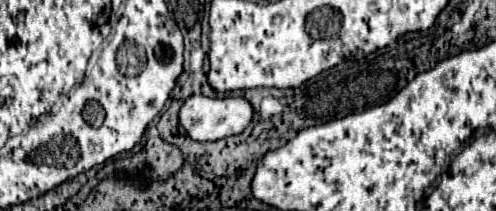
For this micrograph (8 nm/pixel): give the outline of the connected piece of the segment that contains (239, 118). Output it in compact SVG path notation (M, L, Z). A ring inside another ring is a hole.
M192 95L184 101L180 109L180 125L188 131L188 135L196 141L218 141L228 135L242 133L248 123L252 121L254 109L250 101L244 97L204 97L204 95Z

